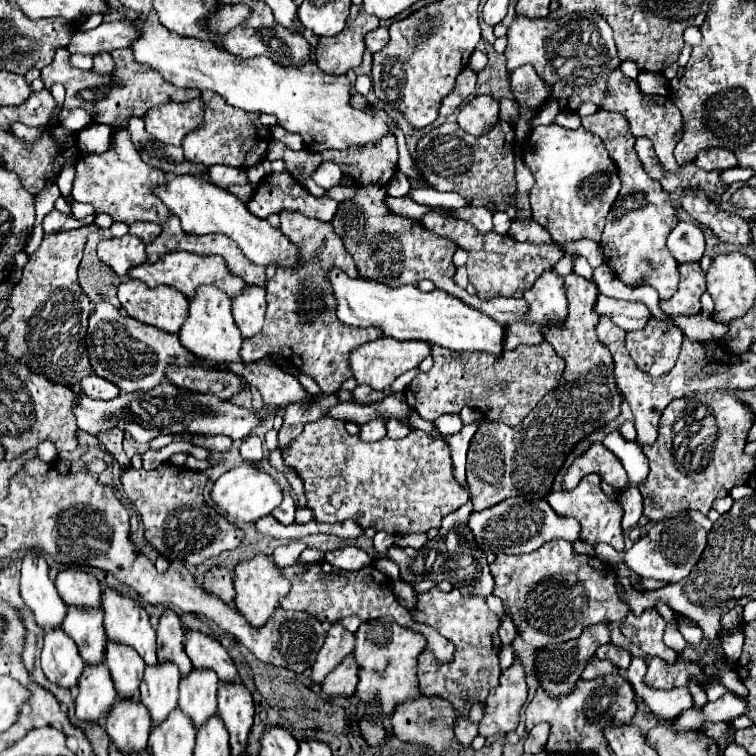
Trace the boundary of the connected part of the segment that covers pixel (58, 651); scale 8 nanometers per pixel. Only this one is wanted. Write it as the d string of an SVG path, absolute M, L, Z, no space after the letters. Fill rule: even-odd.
M63 629L47 631L45 645L41 653L41 667L45 677L63 687L63 689L77 689L79 677L83 673L83 659L75 643L63 633Z

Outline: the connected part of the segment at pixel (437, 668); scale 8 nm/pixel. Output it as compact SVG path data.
M429 589L427 593L419 593L415 607L411 609L411 617L417 623L433 625L443 637L451 639L455 643L455 657L451 663L441 665L433 659L431 653L423 653L417 659L417 679L419 679L419 691L427 697L441 697L453 703L453 707L459 713L459 723L455 725L455 735L459 743L471 745L473 737L477 735L477 725L467 721L467 713L471 709L471 703L485 703L485 697L491 687L499 683L499 649L501 641L497 635L499 621L489 611L483 597L469 597L463 599L457 589L451 589L449 593L443 593L439 589Z

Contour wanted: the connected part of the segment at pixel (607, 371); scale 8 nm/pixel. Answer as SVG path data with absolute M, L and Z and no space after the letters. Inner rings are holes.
M569 273L564 284L568 299L567 319L561 327L545 329L545 341L551 343L567 363L563 379L557 389L537 403L521 425L509 427L493 421L483 421L479 425L467 453L467 487L473 511L483 511L517 495L543 499L573 445L619 415L621 391L615 385L613 359L595 335L595 325L599 321L599 315L593 313L597 285L593 279L585 279L577 273Z

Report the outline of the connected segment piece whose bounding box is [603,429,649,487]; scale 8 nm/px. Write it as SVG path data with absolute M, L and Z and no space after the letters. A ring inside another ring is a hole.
M615 429L605 435L603 445L623 463L625 471L629 473L629 483L633 487L639 487L641 483L645 483L645 479L649 475L649 463L647 463L647 457L643 455L641 447L635 441L625 441L621 437L621 433Z

